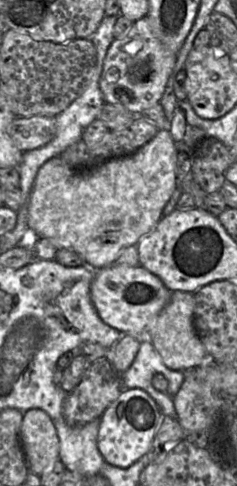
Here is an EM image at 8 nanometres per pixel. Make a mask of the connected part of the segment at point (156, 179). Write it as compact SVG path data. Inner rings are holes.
M159 130L145 145L130 155L114 158L99 165L84 169L74 169L66 164L59 156L46 161L38 170L30 195L28 206L28 227L33 229L39 238L50 240L58 249L66 248L79 254L84 263L92 269L102 269L114 263L121 249L137 242L149 234L163 217L162 212L176 187L176 150L175 142L168 130Z

